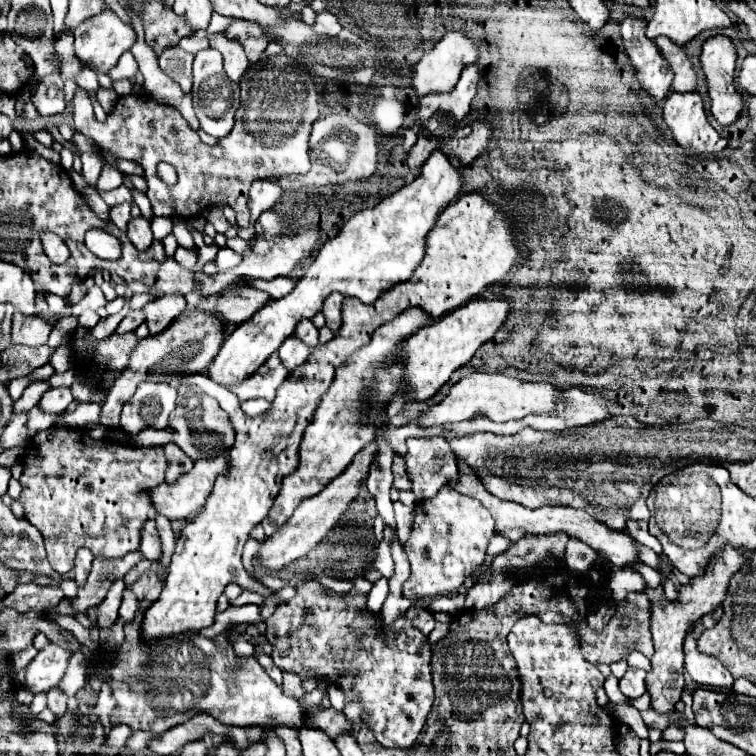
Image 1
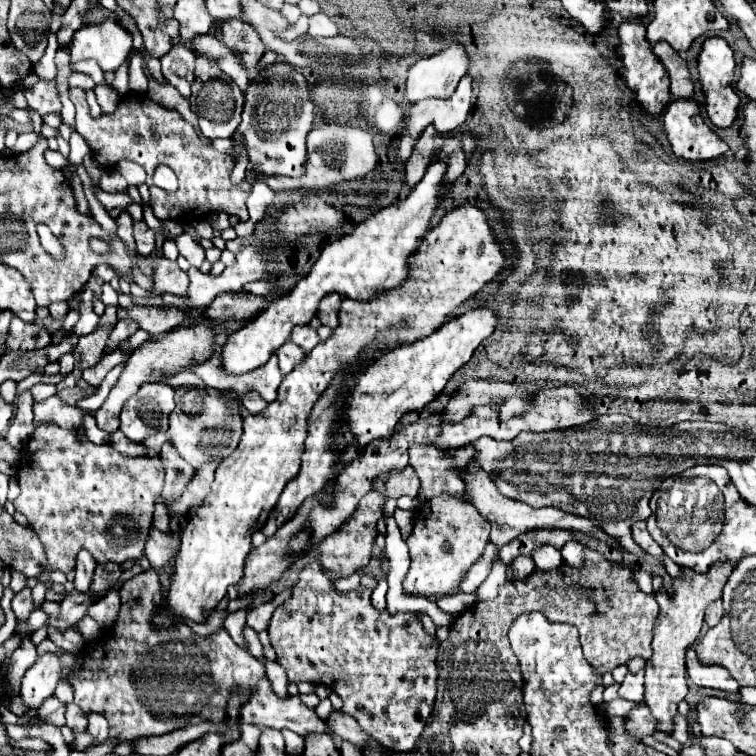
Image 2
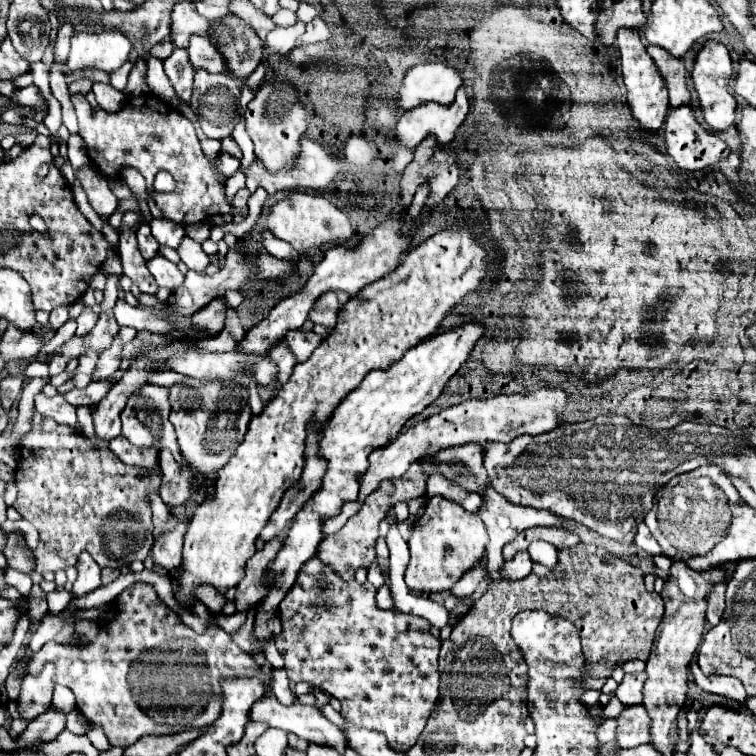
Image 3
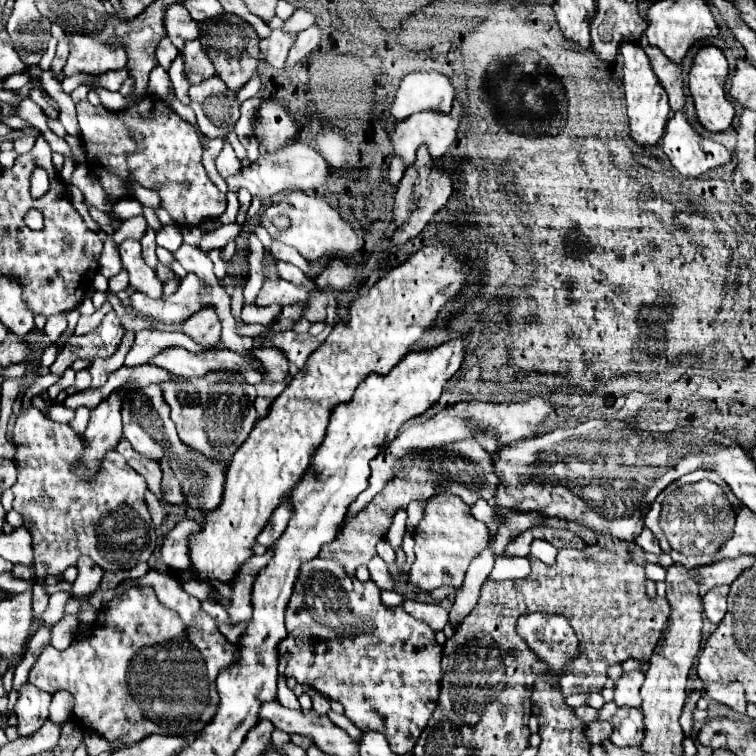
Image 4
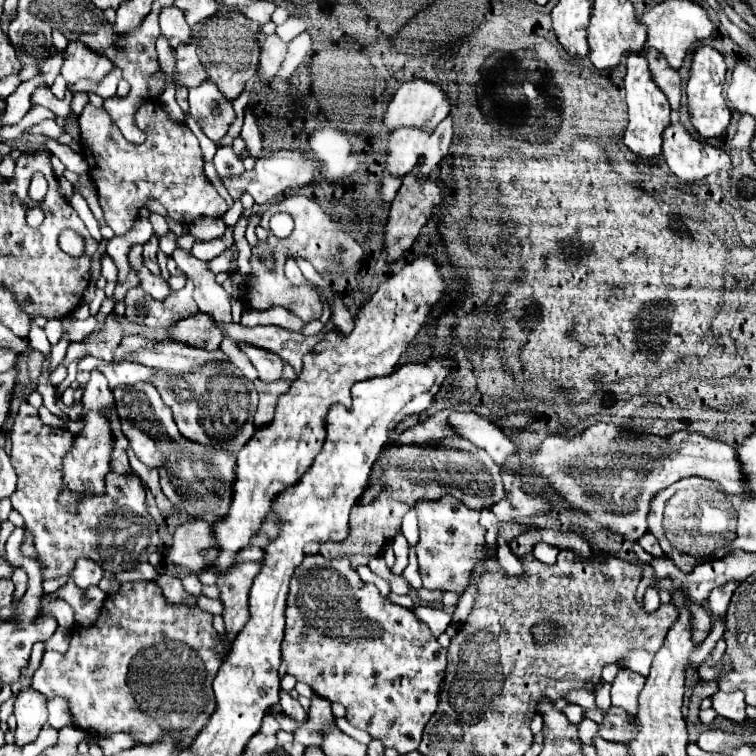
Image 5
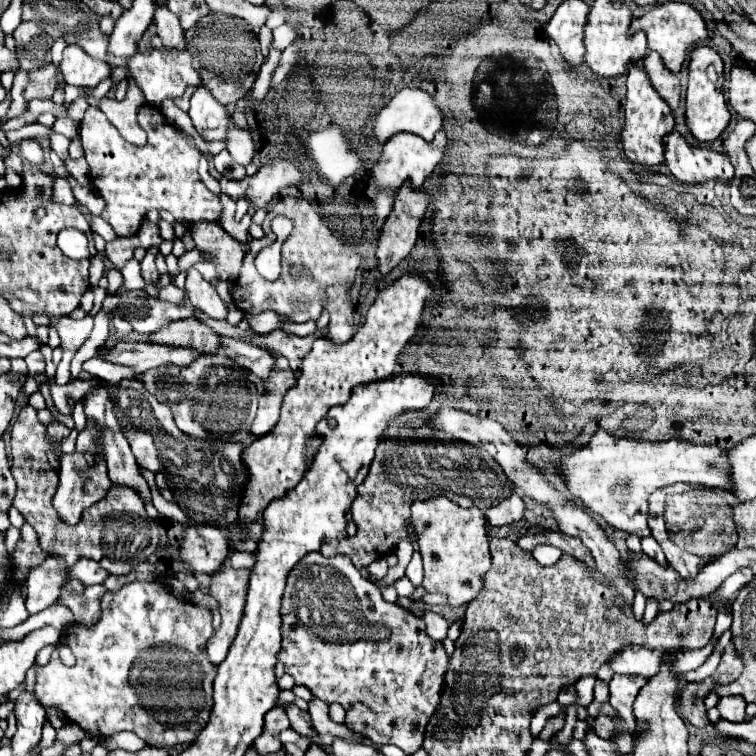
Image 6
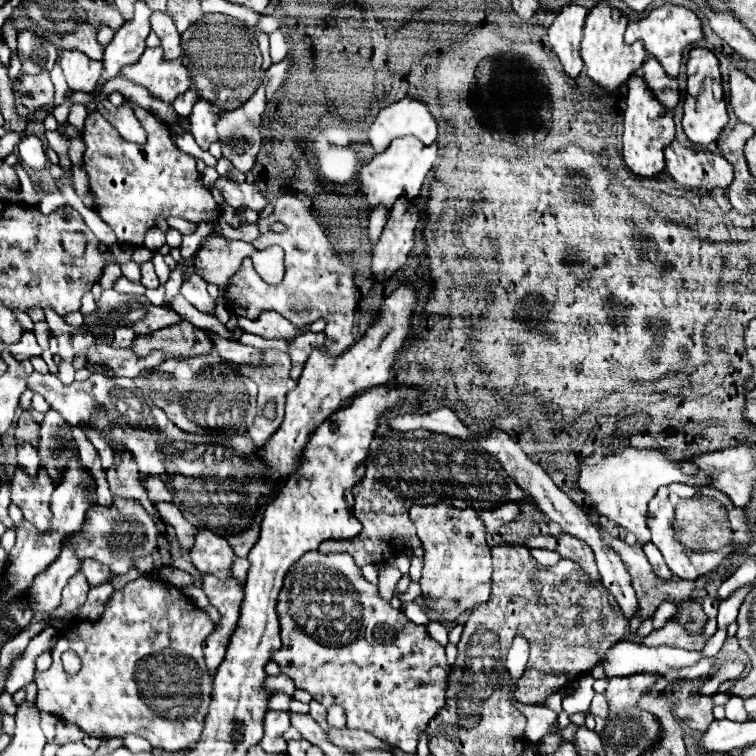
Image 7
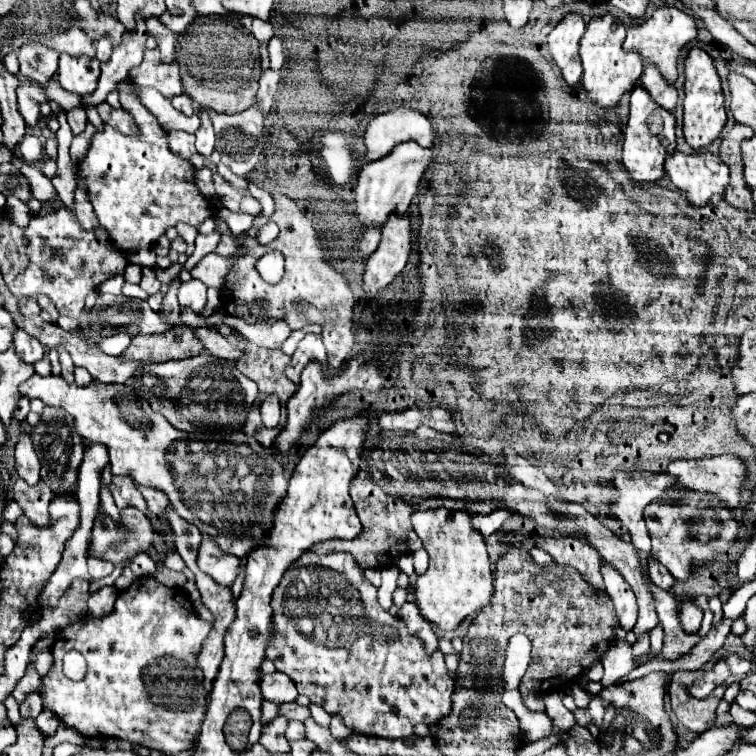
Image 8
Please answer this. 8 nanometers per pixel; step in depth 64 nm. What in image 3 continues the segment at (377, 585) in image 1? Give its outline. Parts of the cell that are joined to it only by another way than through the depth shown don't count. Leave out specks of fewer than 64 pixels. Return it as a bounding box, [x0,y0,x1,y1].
[376,584,392,610]

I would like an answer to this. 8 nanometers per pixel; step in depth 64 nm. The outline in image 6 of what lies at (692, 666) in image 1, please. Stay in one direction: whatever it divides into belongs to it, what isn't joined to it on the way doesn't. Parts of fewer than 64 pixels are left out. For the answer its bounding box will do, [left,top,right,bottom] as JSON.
[716,696,746,722]

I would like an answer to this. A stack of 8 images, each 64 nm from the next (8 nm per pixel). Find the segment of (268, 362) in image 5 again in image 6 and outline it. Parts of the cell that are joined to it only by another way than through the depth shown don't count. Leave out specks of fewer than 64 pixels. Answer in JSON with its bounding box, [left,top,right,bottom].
[220,338,276,380]

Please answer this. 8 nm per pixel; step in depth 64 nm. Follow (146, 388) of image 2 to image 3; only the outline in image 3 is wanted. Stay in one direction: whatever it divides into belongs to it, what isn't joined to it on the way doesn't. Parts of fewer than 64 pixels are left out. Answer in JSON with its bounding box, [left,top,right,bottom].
[122,384,174,448]

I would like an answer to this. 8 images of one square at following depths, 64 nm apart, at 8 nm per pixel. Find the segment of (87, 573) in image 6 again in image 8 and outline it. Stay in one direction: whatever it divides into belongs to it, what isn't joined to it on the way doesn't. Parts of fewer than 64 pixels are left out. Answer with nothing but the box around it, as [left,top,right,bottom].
[88,558,114,580]

